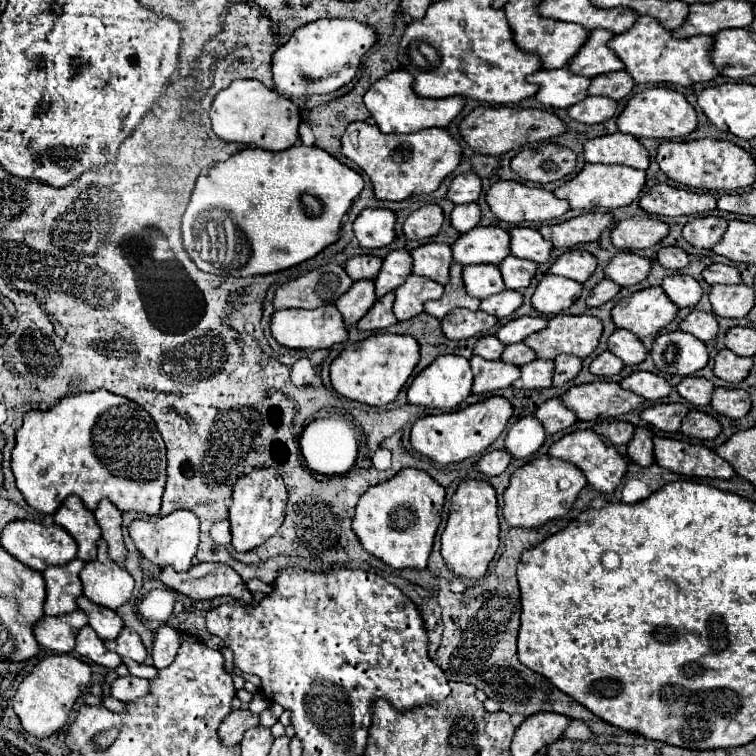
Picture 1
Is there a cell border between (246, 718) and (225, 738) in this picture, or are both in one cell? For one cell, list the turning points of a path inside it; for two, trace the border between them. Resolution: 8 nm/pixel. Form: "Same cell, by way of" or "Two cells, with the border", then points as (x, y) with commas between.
Same cell, by way of (225, 734)

